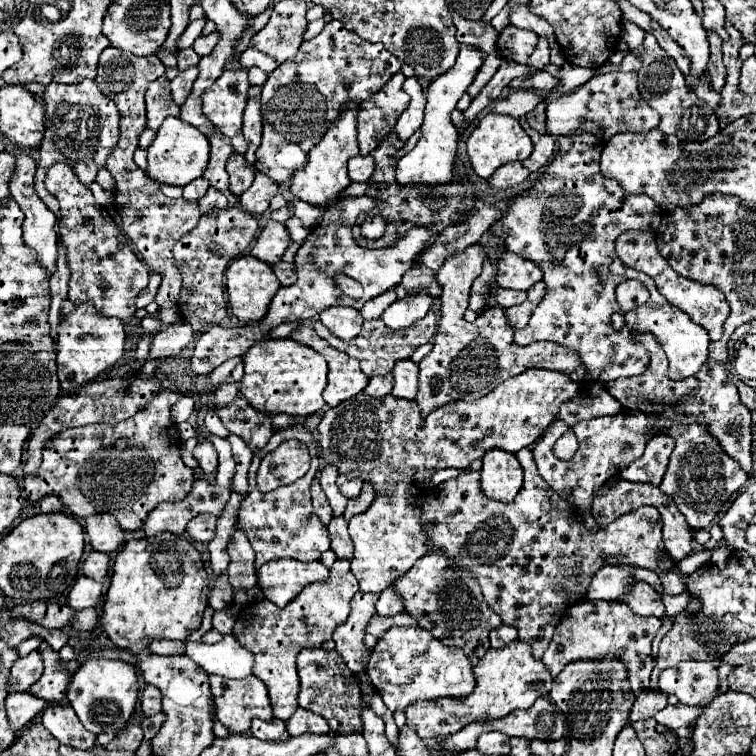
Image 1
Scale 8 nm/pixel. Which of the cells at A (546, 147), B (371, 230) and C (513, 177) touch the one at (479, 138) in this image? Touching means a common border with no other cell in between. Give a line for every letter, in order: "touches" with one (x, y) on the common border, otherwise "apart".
A: touches (529, 137)
B: apart
C: touches (502, 165)

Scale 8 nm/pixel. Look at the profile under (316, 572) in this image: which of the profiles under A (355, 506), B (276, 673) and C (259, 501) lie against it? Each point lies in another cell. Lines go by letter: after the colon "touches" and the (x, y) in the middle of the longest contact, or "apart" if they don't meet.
A: apart
B: touches (298, 593)
C: touches (288, 557)

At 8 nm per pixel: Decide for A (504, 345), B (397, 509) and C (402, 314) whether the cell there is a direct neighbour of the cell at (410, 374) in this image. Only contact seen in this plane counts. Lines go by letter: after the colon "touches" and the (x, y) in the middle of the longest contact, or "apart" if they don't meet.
A: touches (417, 381)
B: touches (400, 397)
C: apart

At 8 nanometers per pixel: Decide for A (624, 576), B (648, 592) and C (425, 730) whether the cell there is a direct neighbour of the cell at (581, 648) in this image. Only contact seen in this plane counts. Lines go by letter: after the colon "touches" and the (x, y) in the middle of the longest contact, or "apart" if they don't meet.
A: touches (601, 599)
B: touches (638, 613)
C: touches (546, 668)

